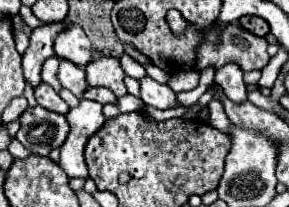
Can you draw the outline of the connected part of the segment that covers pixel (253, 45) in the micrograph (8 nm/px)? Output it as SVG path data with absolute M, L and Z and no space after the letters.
M231 24L223 30L221 34L223 42L219 48L215 46L217 42L215 26L205 36L207 36L205 44L199 46L197 70L207 68L209 64L221 68L227 62L237 62L243 72L249 72L249 70L261 70L269 62L265 38L259 38L243 30L239 24Z

